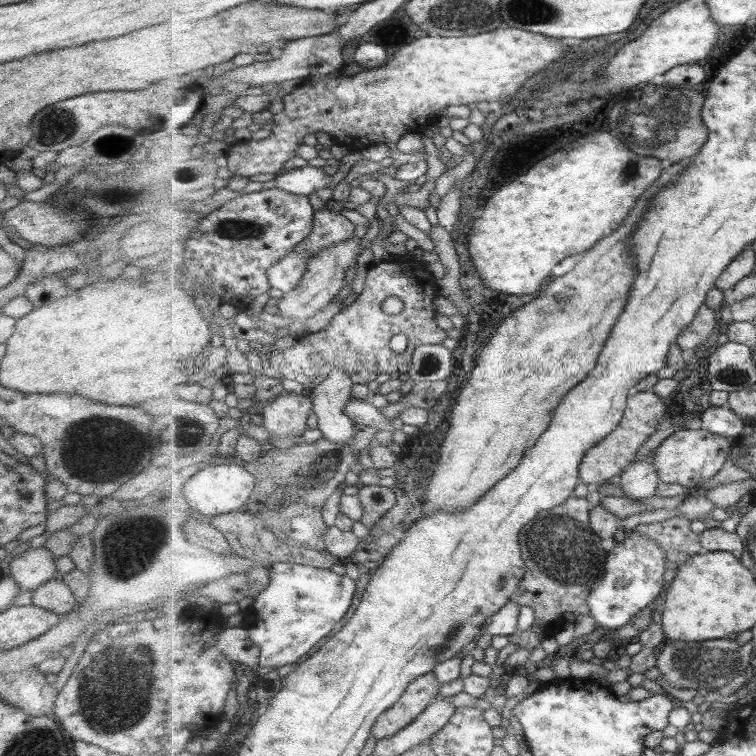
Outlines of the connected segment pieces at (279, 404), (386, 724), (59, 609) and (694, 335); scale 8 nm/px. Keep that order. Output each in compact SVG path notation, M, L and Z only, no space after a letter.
M282 392L264 409L265 428L272 434L276 448L302 444L301 436L308 430L308 420L315 412L310 395Z
M434 671L416 680L403 699L379 719L373 731L374 738L378 741L392 739L404 728L416 723L431 704L441 698L440 688L442 684Z
M52 579L33 590L32 605L65 615L72 612L77 598L62 580Z
M704 304L700 308L699 315L695 317L695 323L692 323L690 327L686 327L679 336L680 346L690 354L696 346L702 345L704 340L708 340L713 336L716 326L718 326L718 320L716 320L716 312Z

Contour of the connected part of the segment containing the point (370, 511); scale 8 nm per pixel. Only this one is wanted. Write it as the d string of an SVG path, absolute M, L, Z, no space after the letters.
M380 485L359 486L359 495L366 511L362 522L369 530L399 501L392 487Z

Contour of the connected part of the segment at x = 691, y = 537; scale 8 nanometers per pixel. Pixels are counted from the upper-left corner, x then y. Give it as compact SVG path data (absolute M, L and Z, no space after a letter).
M685 515L659 523L640 524L636 531L642 536L651 536L659 541L664 552L667 552L667 574L664 580L672 584L677 577L679 568L686 564L694 555L706 552L701 535L692 532L691 520Z

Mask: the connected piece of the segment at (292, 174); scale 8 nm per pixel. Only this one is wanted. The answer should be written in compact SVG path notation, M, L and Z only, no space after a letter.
M322 165L294 168L277 176L276 186L294 195L310 196L332 184L332 176L322 170Z

